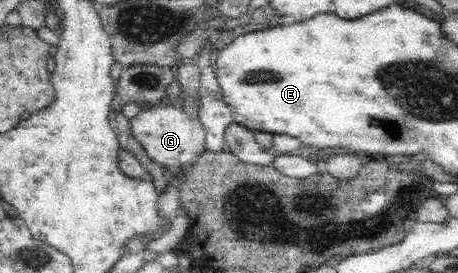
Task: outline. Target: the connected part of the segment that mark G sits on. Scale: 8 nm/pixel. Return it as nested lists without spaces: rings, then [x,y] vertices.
[[[175,104],[142,107],[136,118],[131,119],[131,124],[136,139],[146,149],[146,153],[173,170],[189,168],[207,151],[205,125],[198,117],[189,116]]]

